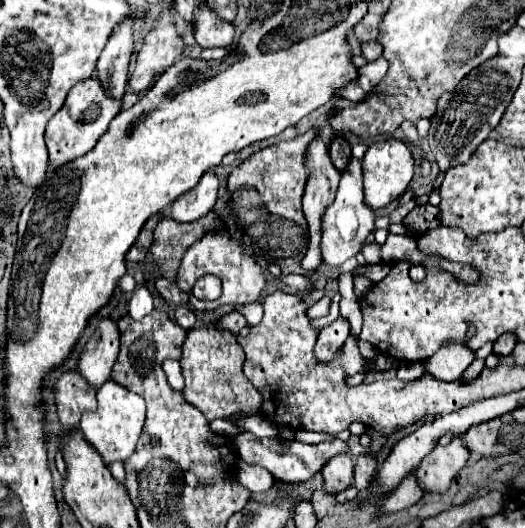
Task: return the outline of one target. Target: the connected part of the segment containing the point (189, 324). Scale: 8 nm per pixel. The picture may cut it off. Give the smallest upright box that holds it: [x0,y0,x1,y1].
[174,307,196,329]

